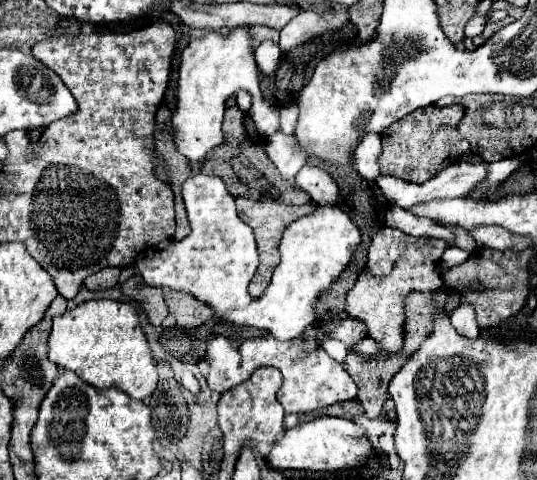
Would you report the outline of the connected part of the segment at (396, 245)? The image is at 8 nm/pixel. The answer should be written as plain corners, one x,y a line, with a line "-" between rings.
382,227
372,237
368,263
356,285
348,291
346,313
368,325
370,337
376,339
388,355
396,355
404,345
404,297
412,291
438,291
444,287
436,265
448,247
442,239
410,237
398,229

